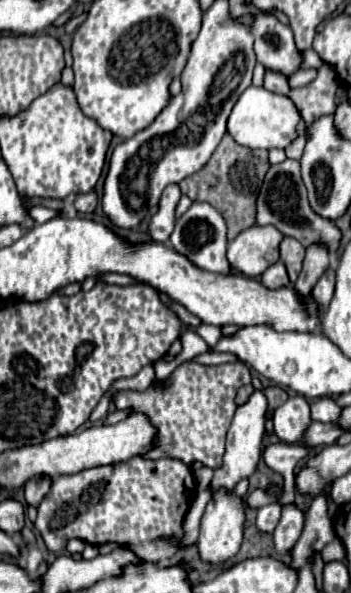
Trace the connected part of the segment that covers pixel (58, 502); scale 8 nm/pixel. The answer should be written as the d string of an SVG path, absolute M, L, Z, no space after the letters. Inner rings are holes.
M133 458L117 466L53 478L49 494L37 508L35 528L51 552L59 552L67 540L79 538L93 546L119 542L129 546L141 560L163 562L179 550L175 540L183 536L183 520L193 498L195 480L189 466L177 462L177 458ZM163 536L171 538L171 542L165 542Z

